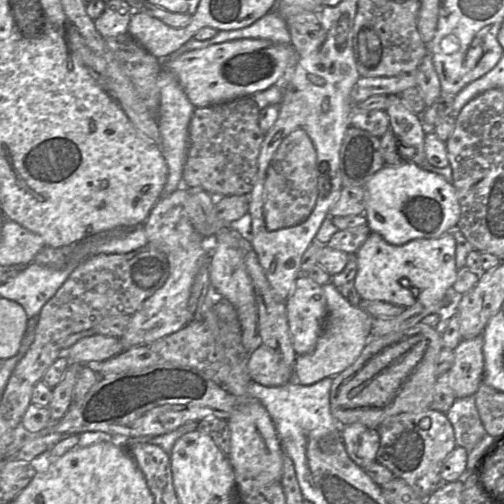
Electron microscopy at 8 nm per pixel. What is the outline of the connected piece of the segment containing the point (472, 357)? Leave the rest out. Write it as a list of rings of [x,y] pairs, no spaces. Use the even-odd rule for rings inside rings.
[[[483,337],[463,339],[454,349],[454,361],[450,368],[450,385],[456,398],[475,395],[483,381]]]

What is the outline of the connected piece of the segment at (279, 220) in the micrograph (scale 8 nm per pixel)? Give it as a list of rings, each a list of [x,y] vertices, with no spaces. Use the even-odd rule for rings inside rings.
[[[302,129],[285,137],[267,170],[264,189],[264,220],[269,230],[297,226],[308,219],[319,196],[320,170],[316,148]]]

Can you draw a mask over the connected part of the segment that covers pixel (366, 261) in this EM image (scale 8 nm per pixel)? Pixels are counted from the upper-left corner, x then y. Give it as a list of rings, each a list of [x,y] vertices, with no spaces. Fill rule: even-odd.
[[[450,231],[438,238],[418,238],[403,245],[391,245],[379,233],[372,232],[357,251],[357,258],[355,288],[366,301],[384,301],[403,308],[416,304],[430,306],[446,298],[457,279],[456,240]]]

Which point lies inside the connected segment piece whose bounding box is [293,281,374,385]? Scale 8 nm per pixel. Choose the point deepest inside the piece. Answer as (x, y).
(347, 330)

